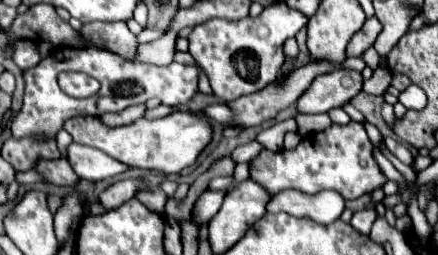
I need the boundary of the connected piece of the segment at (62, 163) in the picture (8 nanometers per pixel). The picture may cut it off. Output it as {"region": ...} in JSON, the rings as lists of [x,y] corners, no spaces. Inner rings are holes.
{"region":[[[64,157],[56,161],[38,161],[34,169],[50,183],[54,185],[74,185],[78,181],[78,175],[72,171],[68,161]]]}

